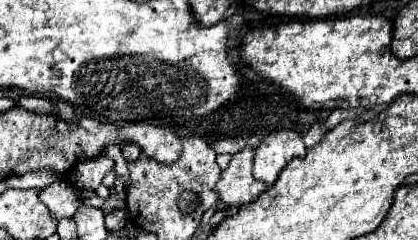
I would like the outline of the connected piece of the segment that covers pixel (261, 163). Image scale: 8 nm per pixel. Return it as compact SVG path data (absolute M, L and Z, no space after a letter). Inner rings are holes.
M287 128L287 130L271 132L255 148L253 176L257 176L257 180L265 180L267 184L273 184L291 158L305 154L307 148L297 130Z

